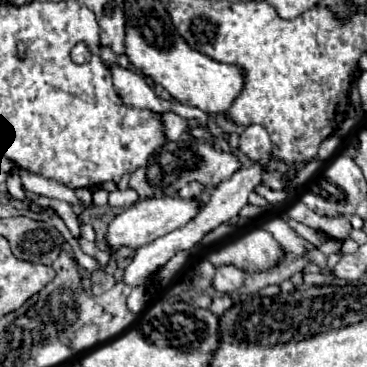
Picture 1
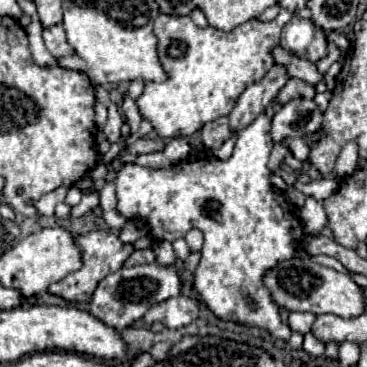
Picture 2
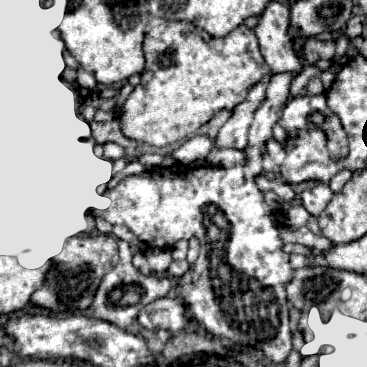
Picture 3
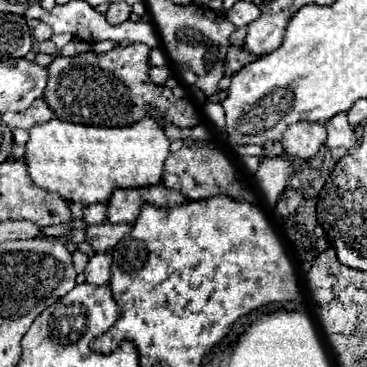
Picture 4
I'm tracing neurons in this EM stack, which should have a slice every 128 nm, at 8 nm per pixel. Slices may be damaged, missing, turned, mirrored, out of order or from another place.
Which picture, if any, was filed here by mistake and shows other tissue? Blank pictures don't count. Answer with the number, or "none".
4

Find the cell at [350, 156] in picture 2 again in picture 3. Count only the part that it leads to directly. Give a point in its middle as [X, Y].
[345, 175]

